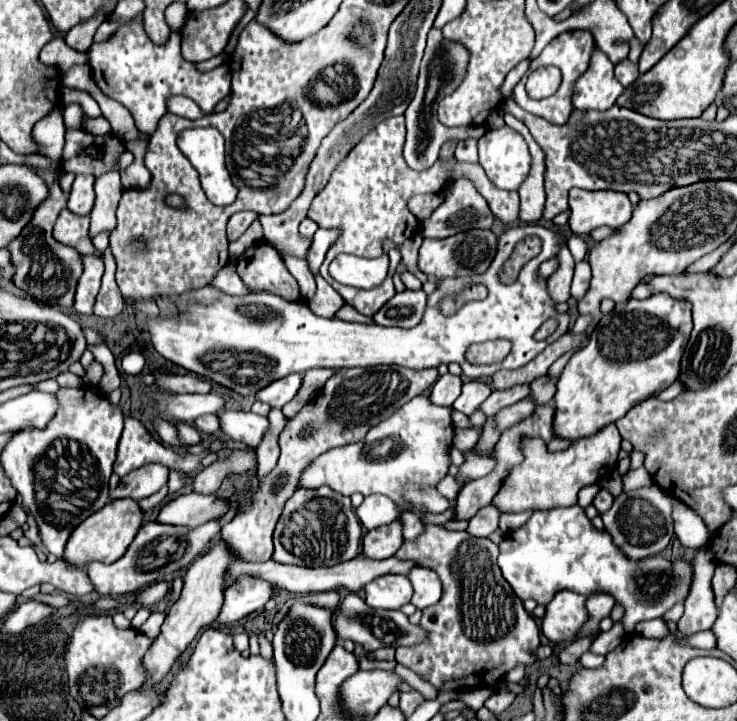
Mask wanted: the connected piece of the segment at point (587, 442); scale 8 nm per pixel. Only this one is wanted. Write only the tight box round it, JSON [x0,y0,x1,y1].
[493,423,619,513]

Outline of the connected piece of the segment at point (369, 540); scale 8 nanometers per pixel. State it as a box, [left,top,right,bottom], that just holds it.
[363,521,403,559]

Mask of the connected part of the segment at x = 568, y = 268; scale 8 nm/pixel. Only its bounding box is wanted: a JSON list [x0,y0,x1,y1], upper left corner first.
[547,241,575,303]

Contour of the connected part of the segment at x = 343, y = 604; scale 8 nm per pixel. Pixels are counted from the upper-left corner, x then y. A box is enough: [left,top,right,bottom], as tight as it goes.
[331,593,425,653]

